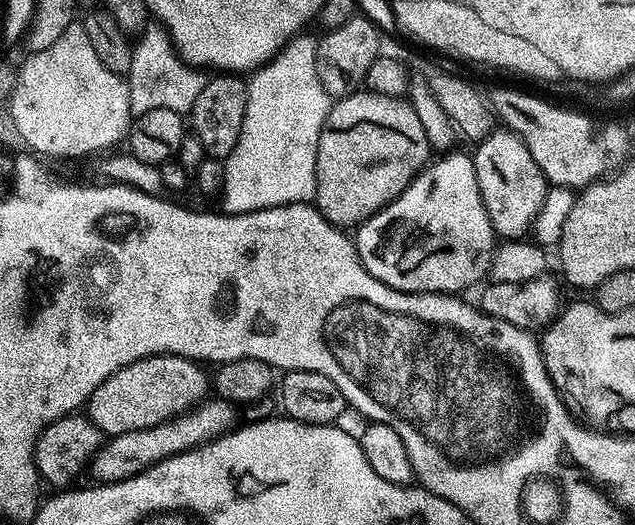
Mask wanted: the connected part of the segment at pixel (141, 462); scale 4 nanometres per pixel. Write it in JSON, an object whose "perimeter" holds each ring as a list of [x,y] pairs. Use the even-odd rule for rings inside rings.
{"perimeter":[[[208,399],[198,408],[175,418],[173,421],[140,431],[128,431],[121,433],[118,437],[110,437],[88,461],[88,471],[94,476],[93,480],[98,483],[109,483],[112,481],[123,481],[148,466],[155,465],[158,461],[168,459],[177,453],[183,453],[189,449],[195,449],[206,441],[230,432],[232,406],[230,402],[221,399]],[[214,400],[214,401],[213,401]]]}

